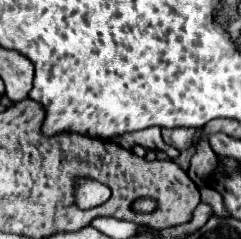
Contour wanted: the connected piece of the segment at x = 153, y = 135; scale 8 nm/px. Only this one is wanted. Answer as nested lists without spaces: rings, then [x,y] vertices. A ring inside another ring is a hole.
[[[144,128],[144,130],[138,130],[138,132],[128,132],[128,134],[120,134],[120,136],[114,136],[112,138],[118,146],[126,148],[126,150],[132,150],[134,146],[142,146],[146,150],[162,150],[166,152],[168,158],[176,160],[178,158],[178,150],[164,144],[162,136],[160,136],[160,128]]]

